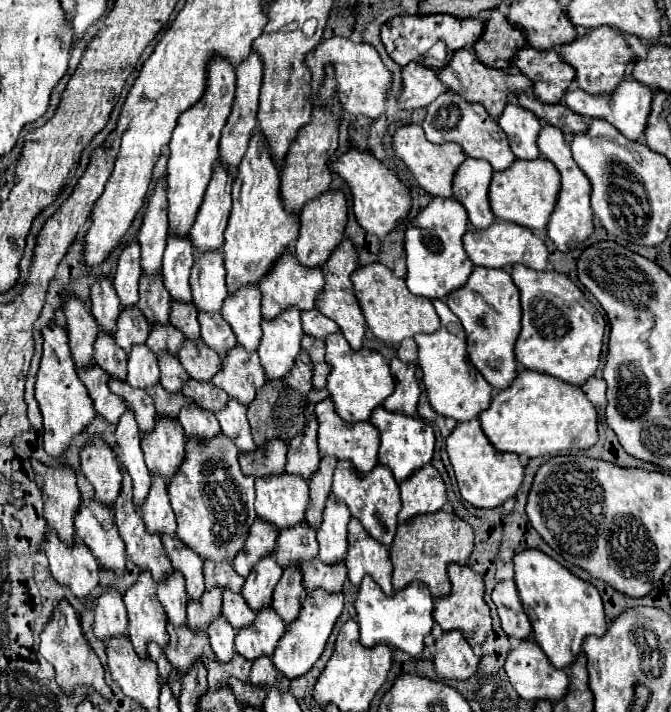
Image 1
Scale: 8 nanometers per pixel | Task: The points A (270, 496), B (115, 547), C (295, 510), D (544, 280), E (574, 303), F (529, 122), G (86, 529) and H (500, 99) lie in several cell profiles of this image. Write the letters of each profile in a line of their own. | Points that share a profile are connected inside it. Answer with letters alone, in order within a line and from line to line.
A C
B G
D E
F
H

